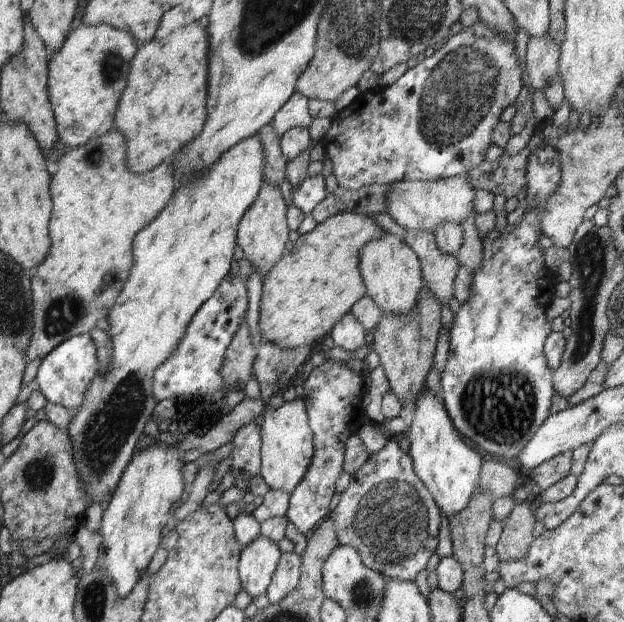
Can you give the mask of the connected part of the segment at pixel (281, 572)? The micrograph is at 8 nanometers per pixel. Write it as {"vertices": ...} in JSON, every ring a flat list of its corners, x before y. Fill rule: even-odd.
{"vertices":[[282,554,266,592,270,604,281,602,289,592,293,592,297,588,301,576,301,566,301,558,297,554]]}

